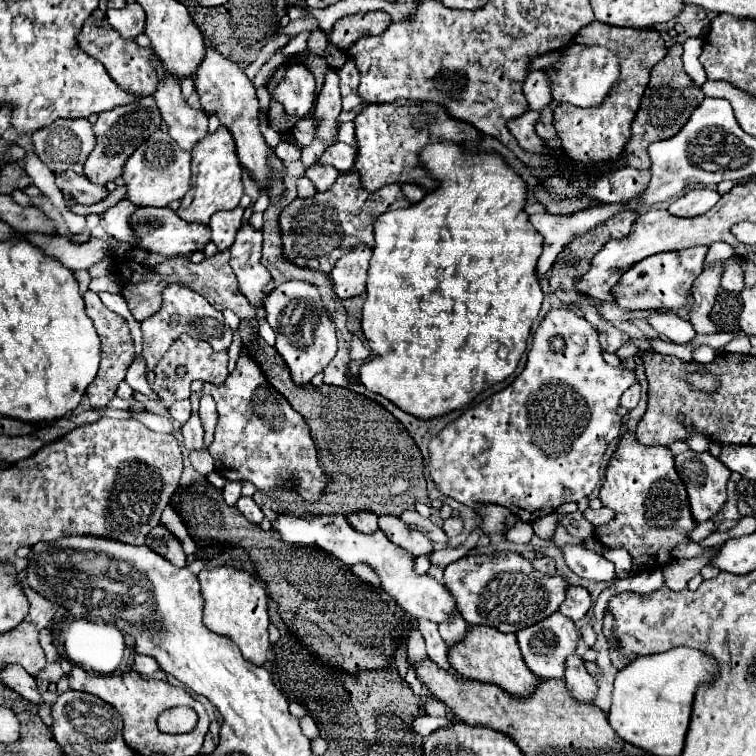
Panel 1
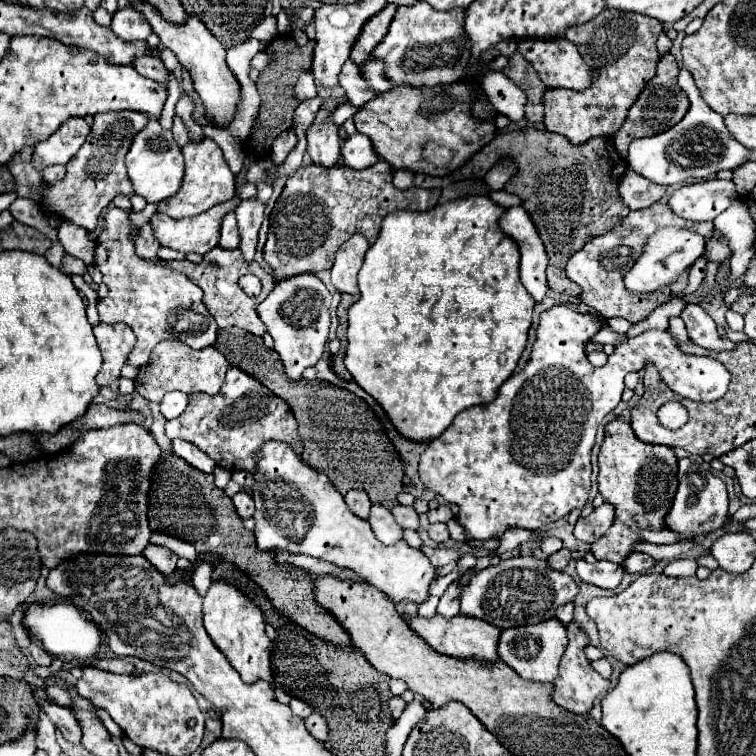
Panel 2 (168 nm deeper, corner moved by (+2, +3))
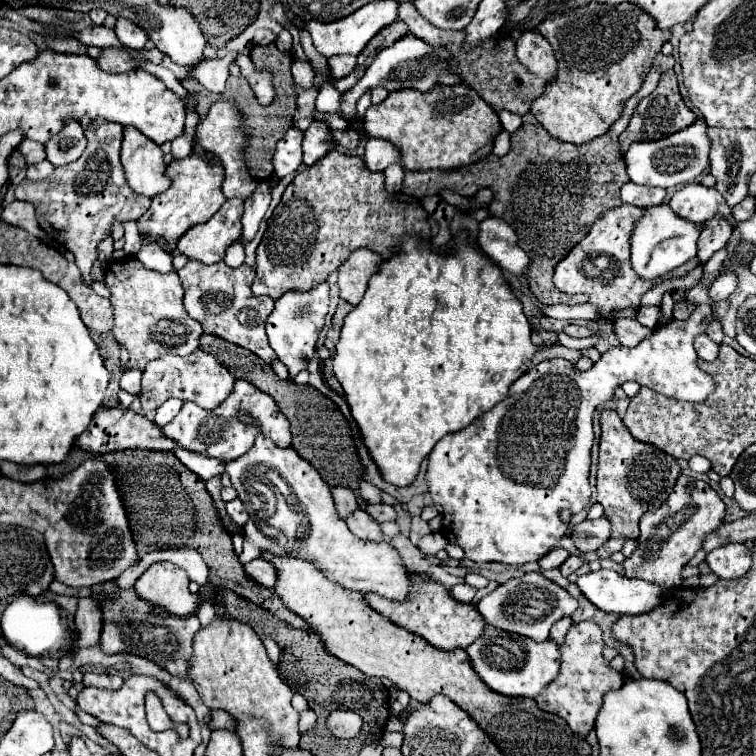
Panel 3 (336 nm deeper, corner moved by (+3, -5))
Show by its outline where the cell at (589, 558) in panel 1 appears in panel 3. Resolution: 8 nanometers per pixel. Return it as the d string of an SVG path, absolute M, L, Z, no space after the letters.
M608 569L580 575L576 585L594 607L598 607L604 613L614 613L620 617L622 615L646 615L646 611L652 611L654 607L658 607L658 603L662 603L662 599L666 599L666 595L672 591L672 589L666 589L662 585L648 583L642 579L628 579L628 577L618 575L616 571L608 571Z

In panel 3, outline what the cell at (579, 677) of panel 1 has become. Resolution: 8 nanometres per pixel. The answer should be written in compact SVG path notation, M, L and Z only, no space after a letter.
M580 621L570 627L566 633L564 643L560 645L560 671L558 677L548 683L548 687L536 697L536 705L548 713L560 715L572 727L578 737L586 737L594 727L596 715L602 707L602 697L612 691L620 689L624 679L622 673L610 667L610 661L602 657L604 639L602 629L594 621Z

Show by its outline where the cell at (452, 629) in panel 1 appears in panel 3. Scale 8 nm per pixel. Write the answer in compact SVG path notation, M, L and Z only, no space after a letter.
M466 583L454 585L450 591L452 591L454 599L456 599L456 601L462 601L462 603L472 603L472 599L474 599L474 595L476 595L476 589L470 587L470 585L466 585Z

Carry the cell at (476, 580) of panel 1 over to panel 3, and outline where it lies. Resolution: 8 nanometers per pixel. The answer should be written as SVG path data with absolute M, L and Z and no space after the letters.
M526 573L522 577L510 579L508 583L500 585L496 591L486 595L476 605L476 609L482 613L486 623L518 633L518 635L524 635L524 637L530 637L534 641L546 641L550 627L562 617L572 615L576 607L578 607L578 601L566 589L548 581L540 573Z

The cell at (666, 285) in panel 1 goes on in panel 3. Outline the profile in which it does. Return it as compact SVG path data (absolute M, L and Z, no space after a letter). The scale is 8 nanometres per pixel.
M662 203L662 205L654 205L648 207L642 215L642 219L638 219L632 237L630 237L630 263L632 269L642 277L642 279L656 279L660 275L664 275L666 271L672 271L680 265L684 265L688 259L696 257L696 241L698 241L700 229L694 223L686 223L682 221L678 215L674 215L674 211L670 209L670 205Z

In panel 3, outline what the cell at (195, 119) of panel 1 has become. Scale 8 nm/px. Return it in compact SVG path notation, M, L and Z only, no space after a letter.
M102 47L100 59L96 59L96 63L110 73L124 73L134 67L134 61L130 59L128 51L122 47Z

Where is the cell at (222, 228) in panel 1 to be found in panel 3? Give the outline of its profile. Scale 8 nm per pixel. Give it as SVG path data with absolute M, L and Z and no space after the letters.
M232 243L226 251L226 257L224 257L224 263L230 265L230 267L240 267L244 263L244 247L242 243Z

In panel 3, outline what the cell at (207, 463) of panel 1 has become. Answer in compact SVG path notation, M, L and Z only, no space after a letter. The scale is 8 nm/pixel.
M176 447L174 453L190 471L194 471L204 481L224 473L224 463L214 459L214 457L208 457L208 455L202 455L202 453L194 453L194 451L188 451L188 449L182 449L182 447Z

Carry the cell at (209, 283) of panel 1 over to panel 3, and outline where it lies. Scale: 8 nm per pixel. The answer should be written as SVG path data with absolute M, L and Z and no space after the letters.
M188 259L188 263L178 271L180 283L184 289L184 307L192 319L198 319L204 333L216 335L228 343L240 345L254 355L262 357L264 363L272 365L278 357L266 339L266 319L274 309L274 301L264 295L254 295L250 285L256 277L256 271L248 265L240 265L238 269L230 269L224 261L216 265L204 265Z

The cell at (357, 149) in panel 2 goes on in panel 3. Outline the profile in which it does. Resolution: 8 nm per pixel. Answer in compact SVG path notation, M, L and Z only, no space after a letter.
M368 139L364 163L370 171L384 171L388 165L400 161L400 149L384 139Z

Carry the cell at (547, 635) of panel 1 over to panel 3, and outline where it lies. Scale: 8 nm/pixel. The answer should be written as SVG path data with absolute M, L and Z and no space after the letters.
M486 625L482 635L466 649L470 655L470 663L474 673L490 687L490 691L498 691L510 697L530 697L534 699L542 687L546 687L558 675L560 667L560 649L552 641L536 643L524 635L516 635L510 631L496 629L494 625Z

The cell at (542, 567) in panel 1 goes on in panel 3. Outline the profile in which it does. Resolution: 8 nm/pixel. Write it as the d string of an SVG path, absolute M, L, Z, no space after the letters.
M572 555L572 557L568 557L568 559L562 563L562 567L560 567L560 573L562 573L564 577L568 577L570 573L578 571L578 569L580 569L584 563L586 563L586 559L584 559L582 555Z

